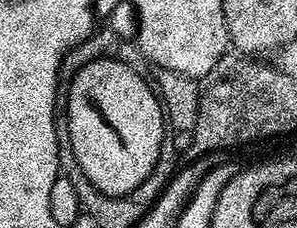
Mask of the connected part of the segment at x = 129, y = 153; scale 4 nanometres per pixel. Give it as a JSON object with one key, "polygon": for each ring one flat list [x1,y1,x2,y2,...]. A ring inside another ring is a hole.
{"polygon":[[94,59,86,63,74,75,70,92,65,92,66,119,64,125,70,130,72,153,88,181,111,197,129,197,150,176,156,161,164,154,164,140,168,124,162,113,158,98,144,85,140,73,136,73,119,59]]}

